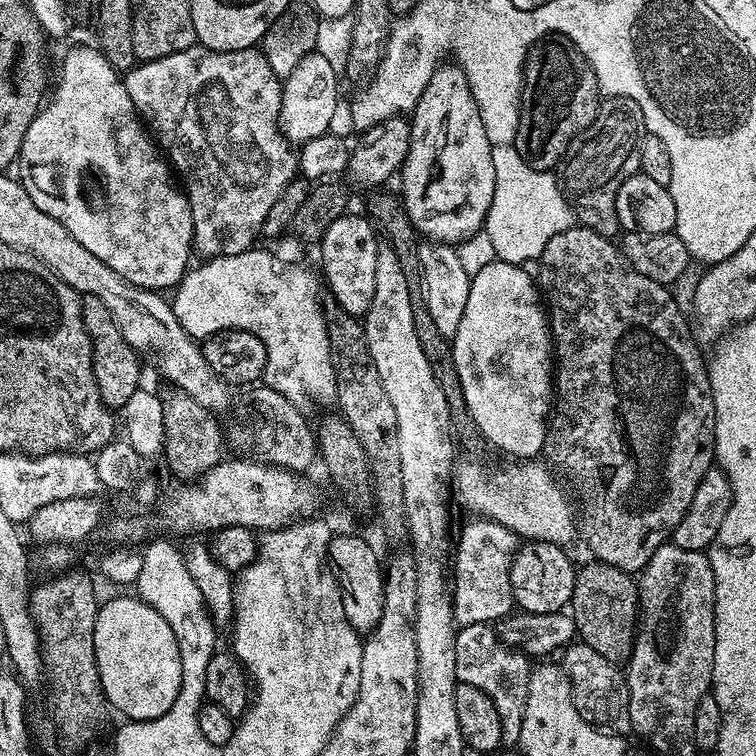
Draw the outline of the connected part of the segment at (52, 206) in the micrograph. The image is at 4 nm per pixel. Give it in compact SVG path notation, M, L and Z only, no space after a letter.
M72 48L65 54L60 64L60 81L55 81L50 99L30 122L26 138L22 138L19 168L18 179L34 206L66 226L68 233L78 238L94 258L102 258L114 274L134 286L153 290L175 289L184 279L190 267L188 259L194 256L188 198L178 187L167 159L142 123L134 102L130 102L121 73L106 62L99 48Z

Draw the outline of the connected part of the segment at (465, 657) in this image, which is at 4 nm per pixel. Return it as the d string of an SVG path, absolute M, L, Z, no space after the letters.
M465 624L452 641L456 679L461 684L478 686L494 702L498 718L502 718L502 745L519 745L522 718L526 714L526 698L533 665L519 648L504 644L492 624Z

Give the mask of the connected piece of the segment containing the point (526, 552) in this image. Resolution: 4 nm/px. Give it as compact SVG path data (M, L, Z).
M537 540L527 543L519 549L512 559L510 566L510 586L515 607L521 612L533 612L534 614L550 614L551 612L563 612L572 603L574 594L574 582L576 581L577 565L572 565L572 560L567 556L565 549L558 544L549 544L546 540Z

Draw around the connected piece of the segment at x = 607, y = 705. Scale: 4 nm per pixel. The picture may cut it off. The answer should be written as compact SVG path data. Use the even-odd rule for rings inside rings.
M573 642L563 649L562 671L568 677L572 705L587 724L597 730L607 730L613 734L632 732L628 713L628 682L625 673L617 665L610 663L598 650L590 650L583 642Z

